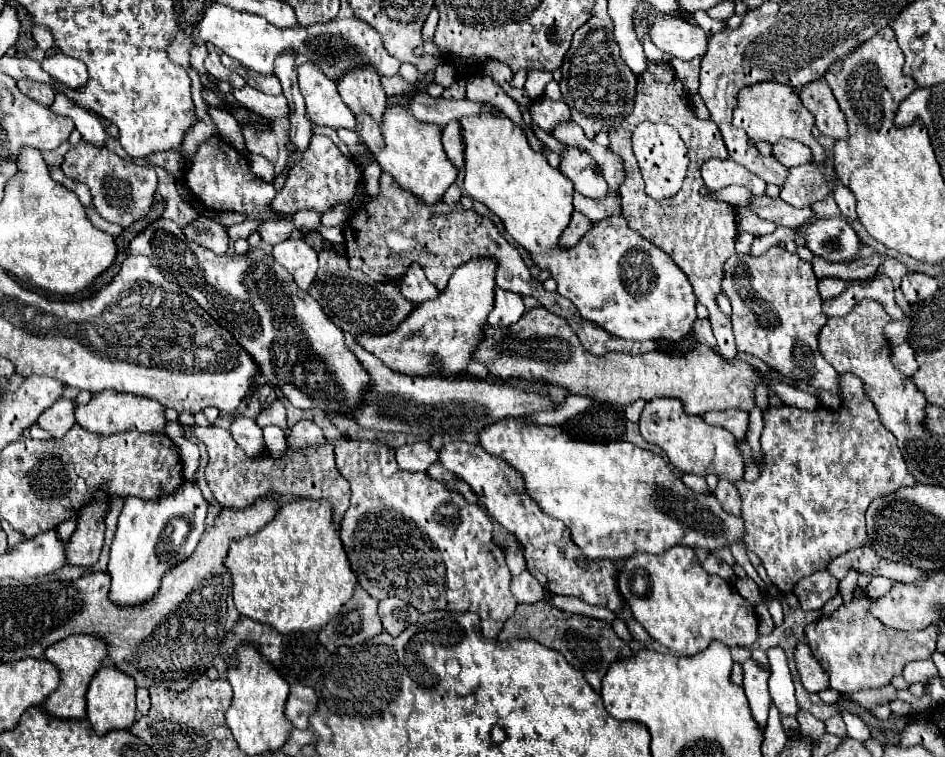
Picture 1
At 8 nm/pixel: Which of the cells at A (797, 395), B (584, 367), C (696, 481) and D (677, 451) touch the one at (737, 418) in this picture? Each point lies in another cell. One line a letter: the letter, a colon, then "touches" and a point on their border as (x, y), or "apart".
A: apart
B: touches (726, 409)
C: apart
D: touches (720, 426)

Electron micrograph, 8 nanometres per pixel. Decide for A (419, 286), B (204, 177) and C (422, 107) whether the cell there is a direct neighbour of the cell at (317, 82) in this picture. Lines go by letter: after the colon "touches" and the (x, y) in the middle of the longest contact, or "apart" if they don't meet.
A: apart
B: apart
C: apart

